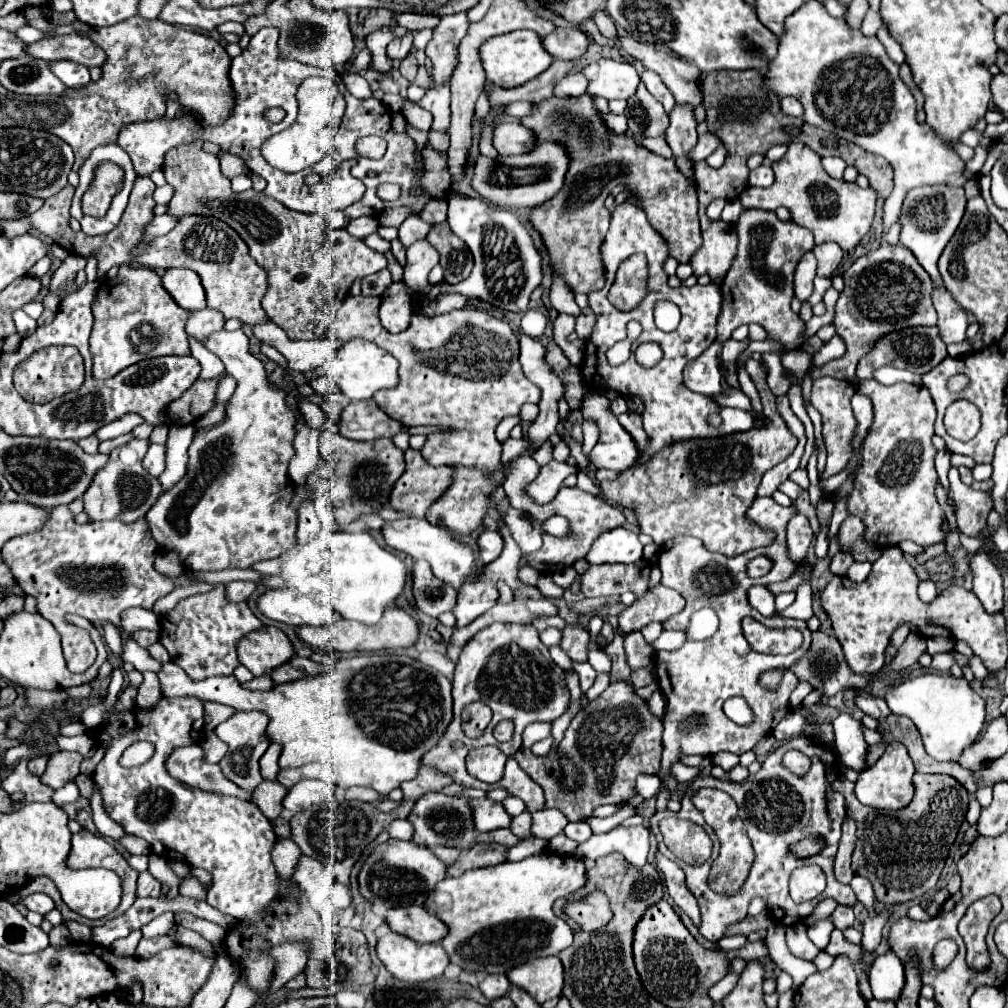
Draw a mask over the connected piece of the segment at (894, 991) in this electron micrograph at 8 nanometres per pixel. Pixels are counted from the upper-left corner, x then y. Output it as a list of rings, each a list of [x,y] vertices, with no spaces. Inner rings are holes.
[[[892,952],[874,960],[870,968],[870,986],[876,1000],[896,1002],[900,998],[904,988],[904,966]]]

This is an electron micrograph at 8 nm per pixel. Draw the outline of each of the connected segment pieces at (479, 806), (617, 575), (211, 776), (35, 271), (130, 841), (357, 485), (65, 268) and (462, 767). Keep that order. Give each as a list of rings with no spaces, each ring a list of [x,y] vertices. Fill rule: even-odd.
[[[482,798],[482,800],[474,800],[474,822],[478,824],[478,832],[490,832],[510,826],[512,816],[504,810],[500,802]]]
[[[638,560],[634,564],[590,566],[590,570],[582,574],[582,592],[588,598],[620,596],[628,590],[642,596],[648,590],[648,578],[650,564],[646,560]]]
[[[200,744],[174,750],[166,760],[166,768],[172,778],[188,784],[190,788],[216,792],[224,796],[236,796],[240,800],[252,802],[252,792],[226,780],[218,764],[210,764],[204,760],[204,750]]]
[[[44,256],[44,258],[40,258],[32,268],[30,268],[30,276],[34,276],[34,278],[42,278],[46,272],[48,272],[48,268],[50,268],[50,258],[48,256]]]
[[[126,836],[122,838],[122,844],[126,846],[126,850],[130,854],[150,854],[150,844],[142,838],[136,838],[136,836]]]
[[[326,434],[322,436],[320,446],[322,458],[330,456],[334,462],[334,484],[332,488],[348,488],[348,500],[352,498],[352,506],[358,508],[358,514],[378,512],[390,498],[390,492],[396,480],[404,474],[404,452],[394,446],[392,440],[376,440],[376,442],[356,442],[348,440],[340,434]]]
[[[70,254],[62,266],[52,274],[52,282],[50,282],[50,292],[62,292],[60,300],[66,298],[68,294],[72,294],[74,290],[78,290],[74,278],[76,278],[76,272],[86,268],[86,258],[82,256],[74,256]]]
[[[496,622],[484,630],[480,630],[462,650],[454,678],[452,678],[452,696],[454,696],[454,720],[446,732],[446,736],[440,740],[438,748],[432,748],[426,756],[424,756],[424,764],[430,764],[446,774],[450,774],[454,778],[454,782],[460,782],[464,786],[470,788],[482,788],[482,790],[492,790],[492,788],[506,788],[512,796],[518,796],[526,802],[528,812],[536,812],[542,808],[542,788],[532,782],[532,778],[516,764],[514,754],[520,750],[522,746],[522,730],[536,722],[536,720],[546,720],[552,722],[558,716],[562,716],[568,710],[570,704],[570,690],[564,682],[564,670],[560,666],[556,666],[550,660],[550,652],[548,648],[540,642],[538,630],[530,624],[502,624]],[[470,702],[484,702],[492,708],[494,716],[490,720],[490,724],[486,726],[484,734],[480,738],[468,738],[462,730],[462,710],[466,704]],[[502,720],[510,720],[514,722],[516,730],[510,742],[498,744],[498,748],[502,748],[502,752],[506,754],[506,770],[500,782],[496,784],[486,784],[480,782],[478,778],[470,776],[466,770],[466,754],[470,748],[478,748],[478,746],[486,746],[486,744],[494,744],[494,736],[492,730],[498,722]],[[454,742],[462,742],[462,748],[452,748]]]

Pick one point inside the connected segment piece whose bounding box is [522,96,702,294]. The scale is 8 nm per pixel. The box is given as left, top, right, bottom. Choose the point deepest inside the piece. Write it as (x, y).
(573, 224)

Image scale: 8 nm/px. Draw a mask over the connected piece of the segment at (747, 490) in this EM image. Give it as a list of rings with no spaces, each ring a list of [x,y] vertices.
[[[748,358],[744,366],[764,404],[768,422],[762,428],[716,436],[710,440],[692,438],[672,442],[656,452],[648,462],[640,462],[640,456],[650,446],[650,438],[642,428],[642,416],[632,410],[620,414],[618,422],[632,436],[638,450],[638,460],[634,468],[624,470],[616,480],[600,482],[602,498],[610,504],[634,510],[642,534],[652,536],[656,544],[664,544],[676,534],[690,534],[700,538],[710,552],[736,556],[758,546],[768,546],[776,538],[772,530],[748,520],[746,510],[756,498],[764,472],[786,460],[794,452],[798,438],[786,428],[786,422],[776,410],[776,396],[766,384],[768,370],[764,360]]]

